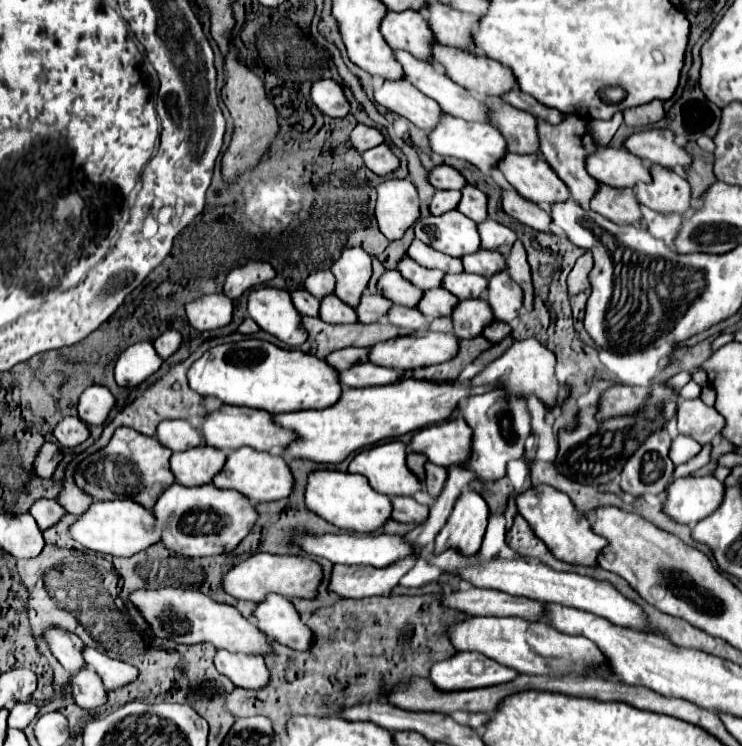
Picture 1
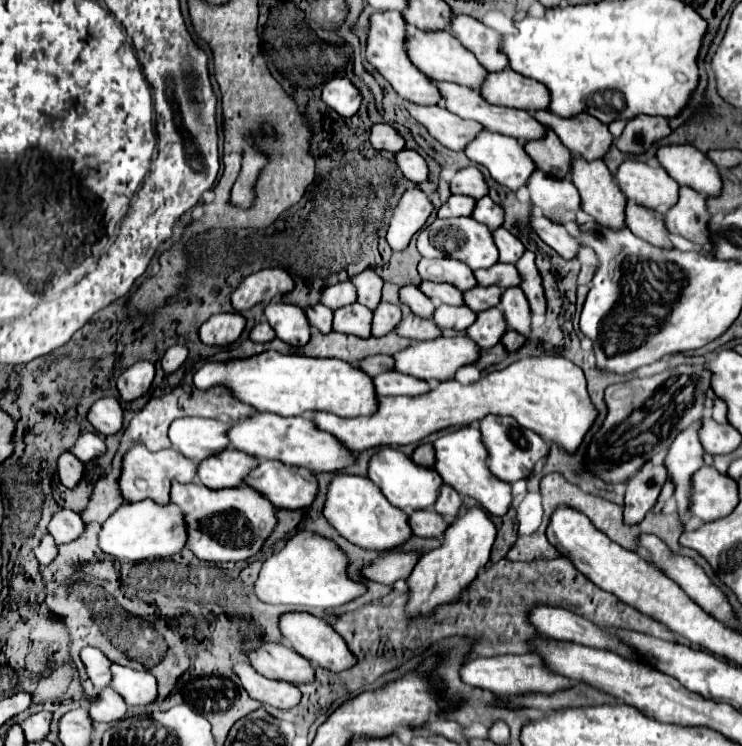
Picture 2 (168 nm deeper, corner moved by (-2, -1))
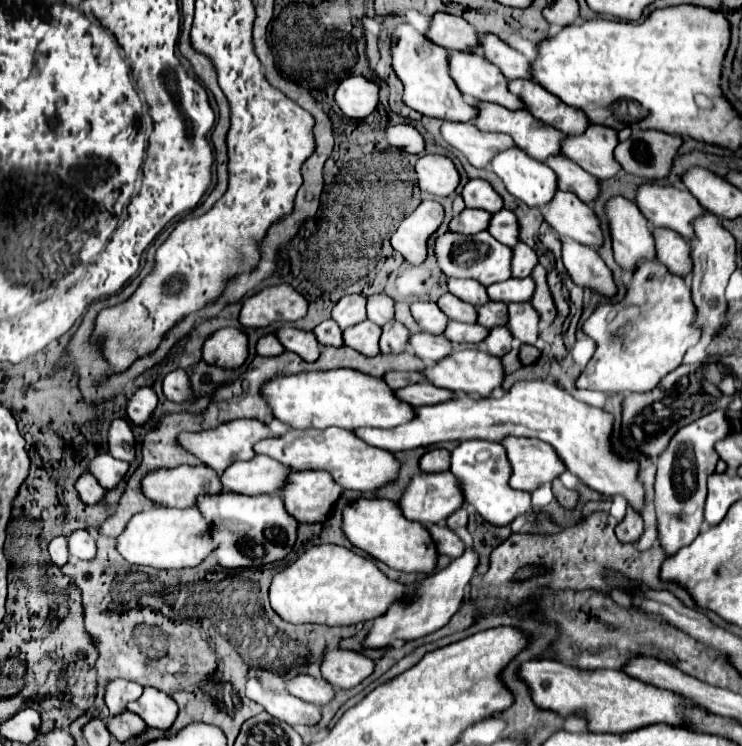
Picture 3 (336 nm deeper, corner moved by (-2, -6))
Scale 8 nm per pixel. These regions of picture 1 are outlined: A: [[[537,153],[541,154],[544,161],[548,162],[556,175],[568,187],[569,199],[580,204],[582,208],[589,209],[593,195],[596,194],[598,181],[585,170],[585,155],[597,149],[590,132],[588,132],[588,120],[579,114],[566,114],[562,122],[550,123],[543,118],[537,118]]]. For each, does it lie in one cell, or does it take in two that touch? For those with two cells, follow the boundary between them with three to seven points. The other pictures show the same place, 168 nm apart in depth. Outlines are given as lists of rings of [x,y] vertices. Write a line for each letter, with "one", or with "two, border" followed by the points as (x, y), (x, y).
A: one

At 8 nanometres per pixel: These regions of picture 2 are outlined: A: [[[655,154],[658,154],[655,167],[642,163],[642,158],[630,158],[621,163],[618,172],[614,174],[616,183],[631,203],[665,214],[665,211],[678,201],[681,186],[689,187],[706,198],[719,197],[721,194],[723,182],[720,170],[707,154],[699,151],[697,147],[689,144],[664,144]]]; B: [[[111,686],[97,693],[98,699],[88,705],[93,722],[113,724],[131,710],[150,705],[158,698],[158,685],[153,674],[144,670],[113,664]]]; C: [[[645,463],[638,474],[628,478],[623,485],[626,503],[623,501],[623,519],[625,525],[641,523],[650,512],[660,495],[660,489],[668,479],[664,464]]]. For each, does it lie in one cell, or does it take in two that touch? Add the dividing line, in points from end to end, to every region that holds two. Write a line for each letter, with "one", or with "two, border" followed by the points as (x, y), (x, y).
A: two, border (656, 163), (668, 174), (680, 186)
B: two, border (111, 685), (122, 698), (130, 710)
C: one

